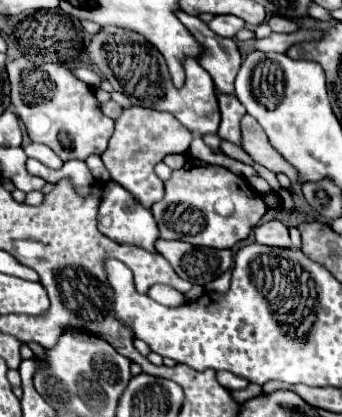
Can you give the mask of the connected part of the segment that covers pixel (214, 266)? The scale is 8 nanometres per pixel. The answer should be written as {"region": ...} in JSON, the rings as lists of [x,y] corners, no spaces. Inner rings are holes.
{"region":[[[158,239],[156,249],[162,257],[170,261],[174,271],[192,283],[206,285],[226,273],[232,267],[232,251],[230,249],[210,249],[210,247],[194,247],[182,241],[166,241]]]}

